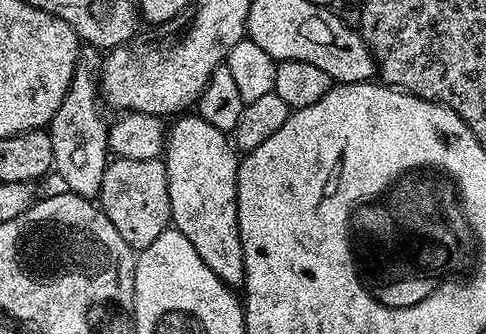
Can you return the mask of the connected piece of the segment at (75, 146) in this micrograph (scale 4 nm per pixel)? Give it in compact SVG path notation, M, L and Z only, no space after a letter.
M84 46L80 50L73 79L69 81L69 89L57 109L53 113L49 124L49 134L53 141L53 171L63 178L68 192L94 200L101 189L101 181L105 177L105 169L109 162L109 148L107 145L108 124L103 124L99 116L101 96L99 93L99 69L101 55L94 47Z

